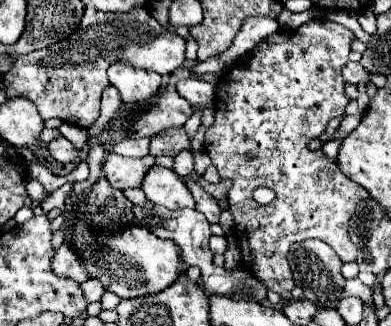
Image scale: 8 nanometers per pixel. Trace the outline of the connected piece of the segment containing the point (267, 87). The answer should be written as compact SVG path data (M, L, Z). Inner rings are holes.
M310 20L296 30L278 30L258 42L248 56L224 72L216 84L216 114L214 124L206 130L204 150L220 178L232 182L228 190L228 204L234 216L234 234L240 244L242 266L264 282L268 290L278 294L294 288L294 278L290 266L286 264L286 254L294 242L308 238L324 240L342 262L354 262L358 254L356 246L352 246L348 238L348 220L360 200L368 198L368 192L346 178L336 162L330 162L322 150L308 150L308 140L318 138L332 118L344 114L344 108L350 102L344 92L346 82L342 78L342 68L348 64L350 44L354 38L356 36L346 26L330 20ZM248 152L256 154L256 158L248 160ZM258 186L272 188L276 192L274 202L268 206L256 204L252 192Z

